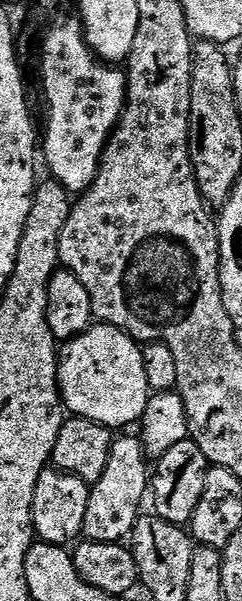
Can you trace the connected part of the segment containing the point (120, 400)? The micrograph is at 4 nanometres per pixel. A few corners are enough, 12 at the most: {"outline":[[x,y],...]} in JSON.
{"outline":[[93,323],[58,352],[73,417],[135,425],[150,389],[141,345]]}

